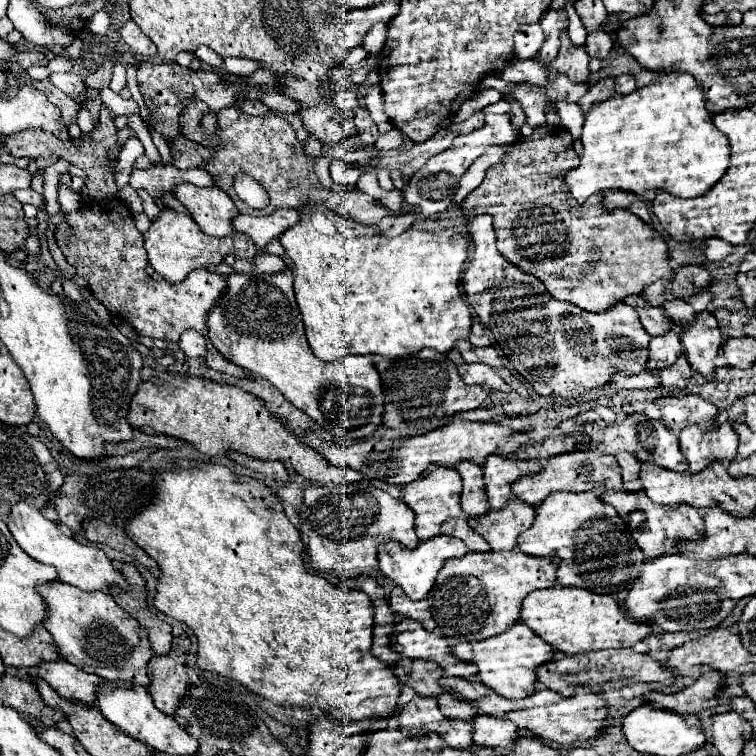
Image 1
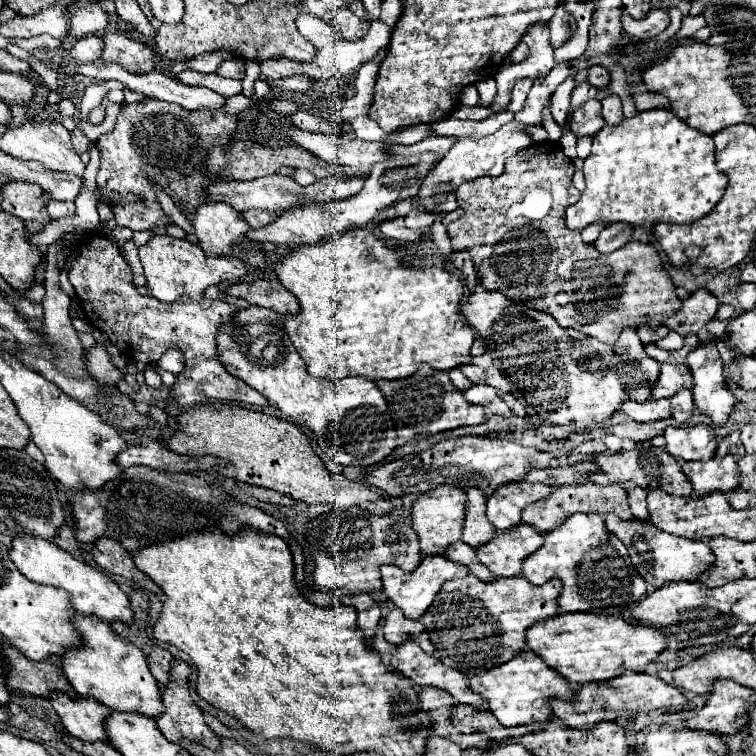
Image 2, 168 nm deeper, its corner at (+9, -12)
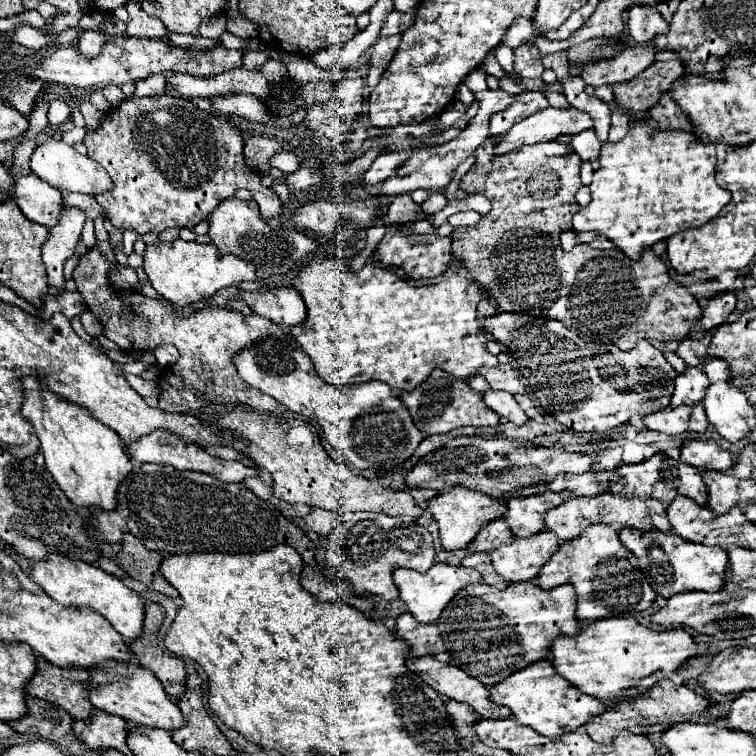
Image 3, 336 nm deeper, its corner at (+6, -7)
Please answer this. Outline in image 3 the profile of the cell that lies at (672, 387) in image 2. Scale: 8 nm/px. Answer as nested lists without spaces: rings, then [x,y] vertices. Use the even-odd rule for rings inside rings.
[[[686,367],[686,371],[678,373],[674,379],[674,395],[670,403],[678,405],[694,405],[704,399],[708,387],[708,379],[700,367]]]

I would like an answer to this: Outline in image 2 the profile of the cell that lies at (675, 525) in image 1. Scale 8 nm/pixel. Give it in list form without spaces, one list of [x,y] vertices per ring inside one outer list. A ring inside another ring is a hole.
[[[611,512],[605,516],[605,524],[627,546],[633,566],[639,570],[639,574],[645,578],[645,582],[653,590],[665,586],[665,582],[681,582],[681,580],[695,582],[715,562],[715,556],[707,542],[703,544],[701,540],[687,540],[681,536],[671,536],[655,528],[651,522],[619,520],[619,516]]]

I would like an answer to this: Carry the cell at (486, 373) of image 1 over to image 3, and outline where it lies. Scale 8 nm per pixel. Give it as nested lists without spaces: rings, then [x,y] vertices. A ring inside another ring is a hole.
[[[490,389],[490,391],[486,391],[484,395],[482,395],[482,399],[484,399],[484,403],[492,409],[492,411],[496,411],[500,417],[504,417],[506,421],[512,421],[512,423],[516,423],[516,425],[522,425],[528,417],[524,415],[524,411],[520,409],[520,405],[514,401],[514,397],[510,395],[510,393],[506,393],[506,391],[494,391],[494,389]]]

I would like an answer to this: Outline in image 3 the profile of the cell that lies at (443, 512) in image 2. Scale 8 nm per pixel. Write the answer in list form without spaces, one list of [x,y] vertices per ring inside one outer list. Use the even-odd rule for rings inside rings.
[[[456,485],[450,491],[444,491],[444,493],[436,495],[434,499],[430,499],[428,501],[428,511],[432,513],[432,517],[434,517],[436,525],[438,525],[442,549],[458,551],[458,549],[464,549],[476,537],[476,533],[480,531],[480,527],[484,523],[502,517],[504,511],[506,511],[506,505],[502,501],[490,497],[490,495],[484,495],[484,493],[478,493],[478,491],[470,491],[468,487]]]

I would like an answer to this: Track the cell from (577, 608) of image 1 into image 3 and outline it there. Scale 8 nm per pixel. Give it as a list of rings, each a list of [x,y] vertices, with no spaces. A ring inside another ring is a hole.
[[[630,617],[596,619],[594,623],[584,623],[578,635],[560,635],[554,639],[550,653],[554,669],[566,681],[570,681],[582,693],[602,701],[616,701],[620,697],[644,693],[686,663],[686,659],[698,655],[692,635],[684,629],[654,631]]]

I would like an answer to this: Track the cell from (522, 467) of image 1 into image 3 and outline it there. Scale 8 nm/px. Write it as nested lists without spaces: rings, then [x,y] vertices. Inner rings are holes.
[[[544,491],[530,497],[512,497],[506,501],[504,521],[516,537],[528,537],[544,529],[544,513],[560,505],[560,493]]]

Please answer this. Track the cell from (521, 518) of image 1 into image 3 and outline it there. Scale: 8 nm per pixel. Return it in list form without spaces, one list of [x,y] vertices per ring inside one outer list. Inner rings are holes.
[[[544,529],[538,531],[538,535],[530,535],[530,539],[514,537],[514,543],[496,547],[490,551],[490,557],[496,573],[508,583],[530,581],[538,575],[540,567],[550,559],[558,545],[560,539],[552,531]]]

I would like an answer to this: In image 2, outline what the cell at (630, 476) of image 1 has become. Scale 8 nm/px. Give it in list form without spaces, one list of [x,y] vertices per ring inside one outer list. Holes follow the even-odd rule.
[[[629,488],[629,504],[631,512],[635,514],[637,520],[649,520],[649,510],[647,510],[647,490],[643,488]]]

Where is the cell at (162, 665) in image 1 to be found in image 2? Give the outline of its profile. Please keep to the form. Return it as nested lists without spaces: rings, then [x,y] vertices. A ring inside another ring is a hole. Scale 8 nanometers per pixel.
[[[171,680],[167,684],[163,690],[163,706],[167,710],[163,716],[157,716],[155,722],[169,742],[179,744],[181,740],[193,740],[209,750],[219,750],[221,740],[205,724],[203,712],[195,706],[185,682]]]

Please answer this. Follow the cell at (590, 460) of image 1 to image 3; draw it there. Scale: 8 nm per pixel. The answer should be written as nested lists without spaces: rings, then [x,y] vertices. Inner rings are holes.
[[[616,493],[594,495],[594,497],[570,497],[566,503],[552,507],[552,511],[546,511],[544,523],[562,541],[570,541],[570,539],[578,537],[592,523],[626,525],[626,527],[634,527],[634,529],[642,529],[642,531],[652,529],[652,521],[650,521],[650,515],[648,515],[644,501],[638,497],[624,497],[624,495],[616,495]]]

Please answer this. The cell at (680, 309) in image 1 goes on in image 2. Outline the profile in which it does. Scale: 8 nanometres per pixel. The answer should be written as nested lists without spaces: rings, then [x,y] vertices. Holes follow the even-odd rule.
[[[669,332],[665,338],[653,342],[661,350],[679,350],[683,346],[683,338],[677,332]]]

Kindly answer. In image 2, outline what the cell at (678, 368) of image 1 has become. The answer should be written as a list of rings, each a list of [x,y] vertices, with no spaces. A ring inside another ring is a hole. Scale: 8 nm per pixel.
[[[681,390],[677,392],[673,398],[669,398],[671,406],[673,406],[673,418],[679,424],[685,424],[691,416],[693,416],[693,396],[689,390]]]

